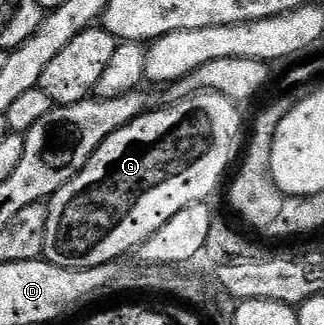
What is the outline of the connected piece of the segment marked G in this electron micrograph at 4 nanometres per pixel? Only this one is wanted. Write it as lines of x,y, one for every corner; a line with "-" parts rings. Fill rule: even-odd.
197,92
188,98
176,100
167,103
167,105
167,108
155,107
153,110
144,113
140,118
133,120
128,126
116,129
94,151
88,163
55,196
50,197
46,210
46,229
44,230
44,244
42,246
42,256
45,260
65,268
91,268
101,264
113,264
121,261
123,259
121,256
125,252
133,253
145,240
152,238
152,234
156,234
156,230
160,230
160,226
164,226
164,222
168,222
168,218
180,214
180,210
184,210
193,204
209,201
208,198
217,190
222,175
226,171
228,171
227,173
231,171
232,165
239,155
240,145
244,140
244,132
242,136
242,116
238,113
239,105
235,101
224,98
218,92

